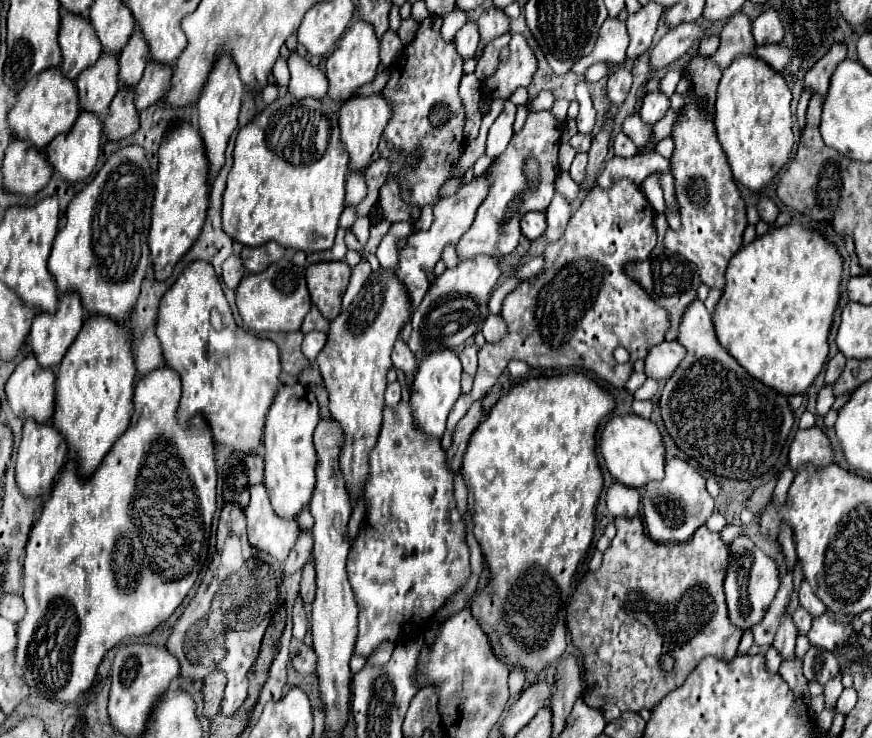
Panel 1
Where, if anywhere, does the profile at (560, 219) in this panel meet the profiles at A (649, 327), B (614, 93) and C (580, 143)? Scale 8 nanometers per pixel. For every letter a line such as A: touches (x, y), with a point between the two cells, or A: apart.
A: touches (561, 233)
B: apart
C: apart

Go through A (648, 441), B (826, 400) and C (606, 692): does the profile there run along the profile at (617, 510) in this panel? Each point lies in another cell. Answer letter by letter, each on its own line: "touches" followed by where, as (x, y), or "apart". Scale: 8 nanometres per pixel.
A: touches (627, 485)
B: apart
C: touches (626, 516)

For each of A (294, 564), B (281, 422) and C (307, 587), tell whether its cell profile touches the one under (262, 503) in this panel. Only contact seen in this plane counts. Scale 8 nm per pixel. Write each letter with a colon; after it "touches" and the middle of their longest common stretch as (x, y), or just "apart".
A: touches (292, 547)
B: touches (273, 507)
C: apart

